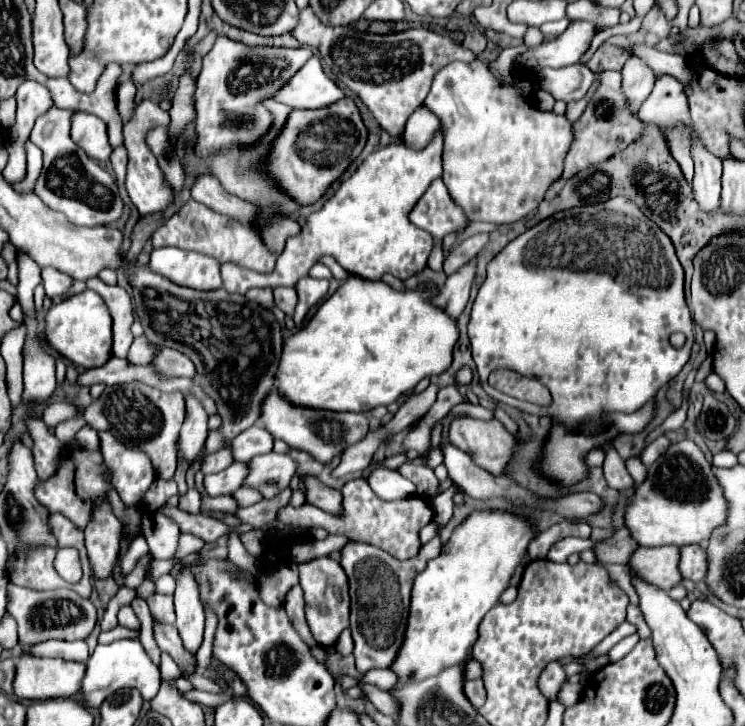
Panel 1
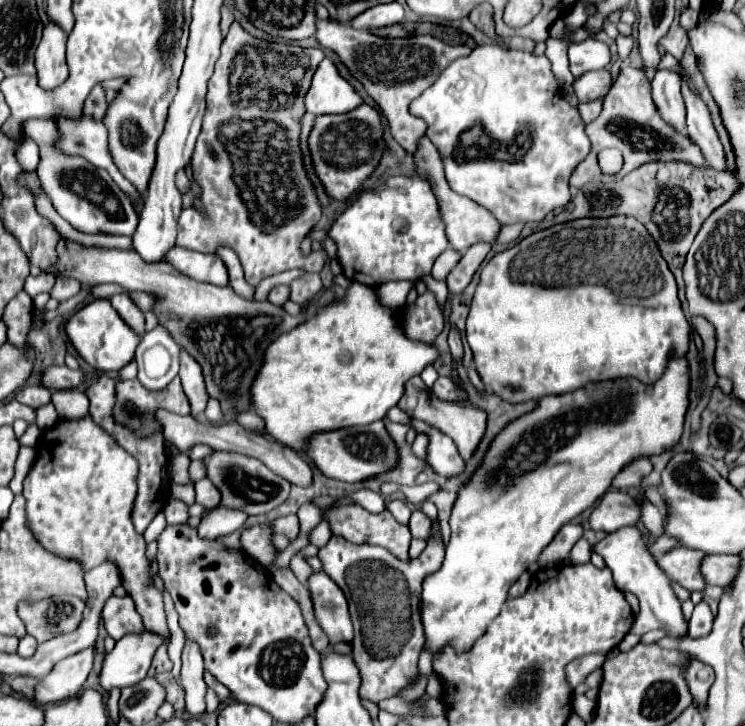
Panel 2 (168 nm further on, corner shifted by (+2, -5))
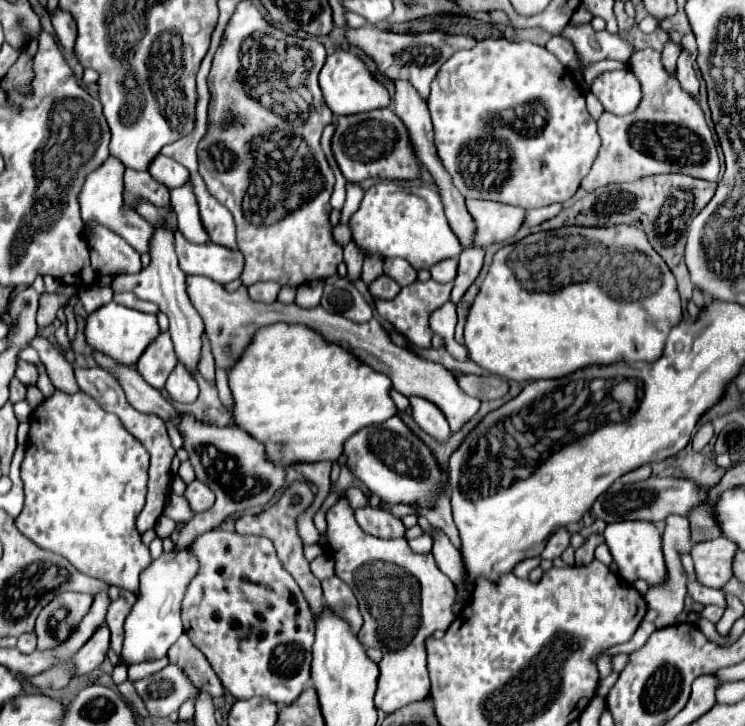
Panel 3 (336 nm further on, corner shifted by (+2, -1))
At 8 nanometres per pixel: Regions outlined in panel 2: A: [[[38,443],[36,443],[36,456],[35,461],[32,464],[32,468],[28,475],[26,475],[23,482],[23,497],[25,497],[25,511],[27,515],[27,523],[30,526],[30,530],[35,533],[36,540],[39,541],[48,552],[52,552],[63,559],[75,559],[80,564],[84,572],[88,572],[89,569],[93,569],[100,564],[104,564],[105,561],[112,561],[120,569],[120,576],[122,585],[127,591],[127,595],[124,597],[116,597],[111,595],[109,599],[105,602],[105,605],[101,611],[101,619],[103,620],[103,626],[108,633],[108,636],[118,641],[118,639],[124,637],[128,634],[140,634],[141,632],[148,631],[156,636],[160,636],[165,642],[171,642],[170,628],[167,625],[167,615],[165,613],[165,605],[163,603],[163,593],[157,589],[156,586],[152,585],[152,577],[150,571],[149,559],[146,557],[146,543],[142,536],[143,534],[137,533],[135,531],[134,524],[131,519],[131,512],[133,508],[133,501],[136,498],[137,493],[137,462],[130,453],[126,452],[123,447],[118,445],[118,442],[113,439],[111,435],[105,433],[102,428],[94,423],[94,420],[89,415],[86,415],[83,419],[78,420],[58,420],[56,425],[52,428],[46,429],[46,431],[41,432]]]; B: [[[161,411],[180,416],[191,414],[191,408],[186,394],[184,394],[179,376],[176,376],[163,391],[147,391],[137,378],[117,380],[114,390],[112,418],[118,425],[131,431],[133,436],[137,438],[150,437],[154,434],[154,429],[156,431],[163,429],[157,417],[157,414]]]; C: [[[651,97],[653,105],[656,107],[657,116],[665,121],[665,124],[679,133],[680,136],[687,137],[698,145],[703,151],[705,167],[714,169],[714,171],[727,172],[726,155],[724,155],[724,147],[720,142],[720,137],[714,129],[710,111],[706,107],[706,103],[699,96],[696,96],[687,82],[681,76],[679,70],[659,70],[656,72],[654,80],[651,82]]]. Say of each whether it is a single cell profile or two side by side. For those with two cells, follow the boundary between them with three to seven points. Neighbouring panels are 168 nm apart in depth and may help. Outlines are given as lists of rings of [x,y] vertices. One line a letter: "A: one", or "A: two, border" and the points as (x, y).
A: two, border (127, 594), (132, 598), (145, 629)
B: one
C: two, border (684, 81), (680, 87), (685, 104), (689, 137)

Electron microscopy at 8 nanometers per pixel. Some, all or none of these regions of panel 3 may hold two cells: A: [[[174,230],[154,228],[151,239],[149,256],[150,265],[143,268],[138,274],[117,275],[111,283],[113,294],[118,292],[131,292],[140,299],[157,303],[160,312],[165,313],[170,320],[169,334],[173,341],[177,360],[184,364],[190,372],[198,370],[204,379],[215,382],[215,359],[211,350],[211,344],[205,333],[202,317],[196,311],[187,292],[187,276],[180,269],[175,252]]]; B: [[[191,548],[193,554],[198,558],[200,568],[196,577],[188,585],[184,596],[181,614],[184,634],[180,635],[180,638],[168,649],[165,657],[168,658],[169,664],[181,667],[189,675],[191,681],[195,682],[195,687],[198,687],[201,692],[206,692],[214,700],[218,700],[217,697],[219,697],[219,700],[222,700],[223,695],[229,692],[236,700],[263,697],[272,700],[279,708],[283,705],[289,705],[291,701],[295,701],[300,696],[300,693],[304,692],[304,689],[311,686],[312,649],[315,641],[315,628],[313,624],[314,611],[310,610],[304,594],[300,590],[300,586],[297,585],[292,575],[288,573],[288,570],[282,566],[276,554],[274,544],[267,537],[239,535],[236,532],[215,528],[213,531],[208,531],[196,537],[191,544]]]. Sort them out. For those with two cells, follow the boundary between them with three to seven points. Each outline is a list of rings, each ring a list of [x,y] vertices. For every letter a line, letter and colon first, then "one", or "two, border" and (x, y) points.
A: two, border (204, 331), (200, 337), (201, 347), (196, 366), (197, 369)
B: two, border (184, 634), (202, 653), (226, 692)

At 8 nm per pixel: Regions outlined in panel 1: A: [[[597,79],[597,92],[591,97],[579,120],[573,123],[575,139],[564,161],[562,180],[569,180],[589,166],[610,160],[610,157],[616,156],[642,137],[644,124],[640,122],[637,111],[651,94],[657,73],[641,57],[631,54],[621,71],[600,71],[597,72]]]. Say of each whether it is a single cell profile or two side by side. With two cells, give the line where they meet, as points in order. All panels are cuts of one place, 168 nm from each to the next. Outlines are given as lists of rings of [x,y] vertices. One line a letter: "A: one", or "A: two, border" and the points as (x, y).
A: two, border (621, 71), (621, 90), (628, 103), (636, 111)

